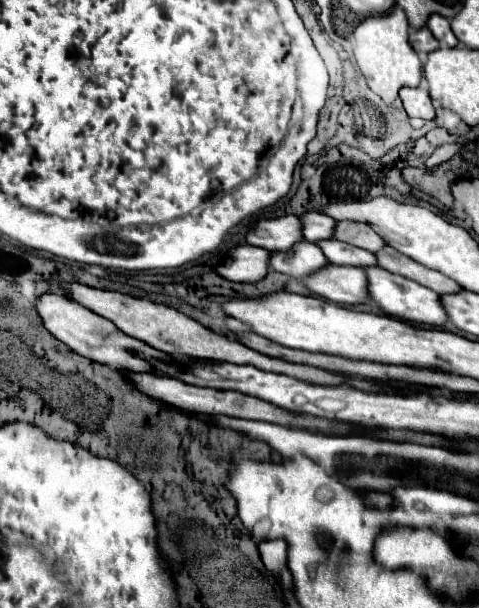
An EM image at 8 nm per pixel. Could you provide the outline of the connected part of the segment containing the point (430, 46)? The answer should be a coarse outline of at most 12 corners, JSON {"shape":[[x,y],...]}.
{"shape":[[427,27],[411,29],[409,43],[415,51],[435,51],[439,41]]}

